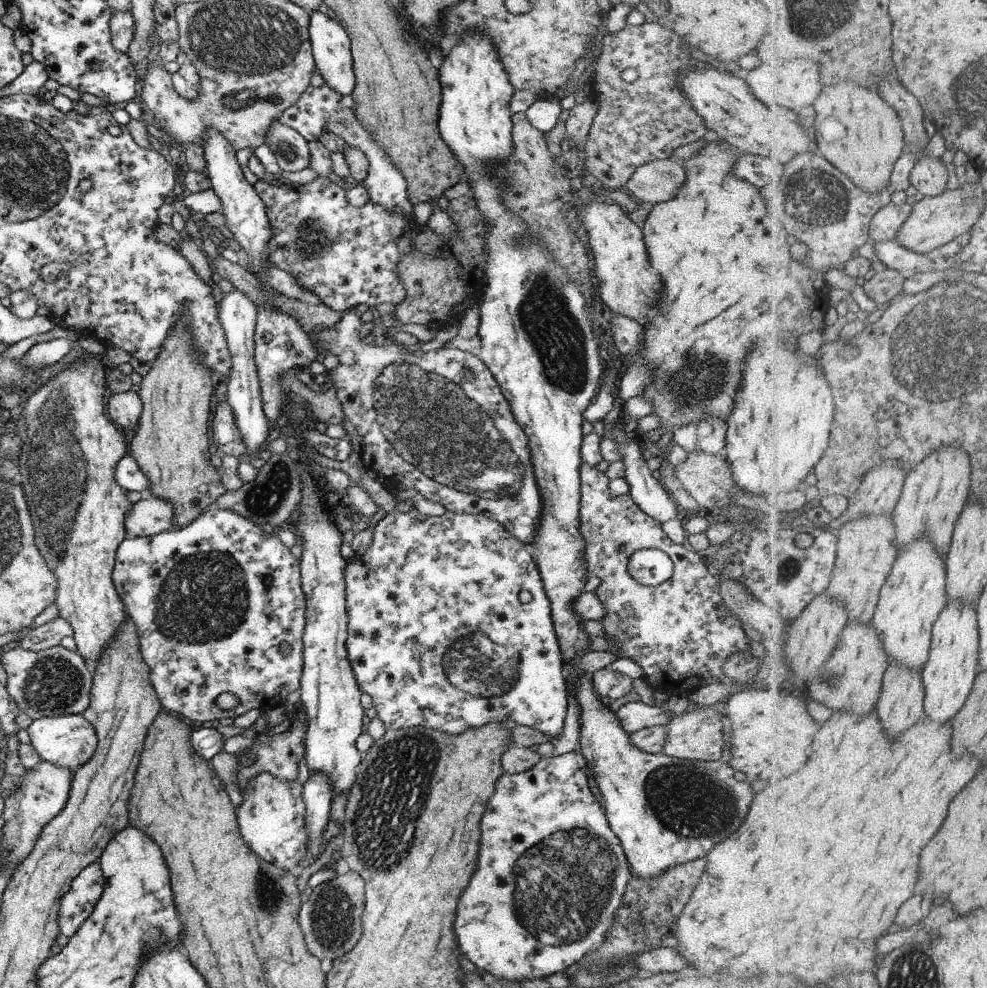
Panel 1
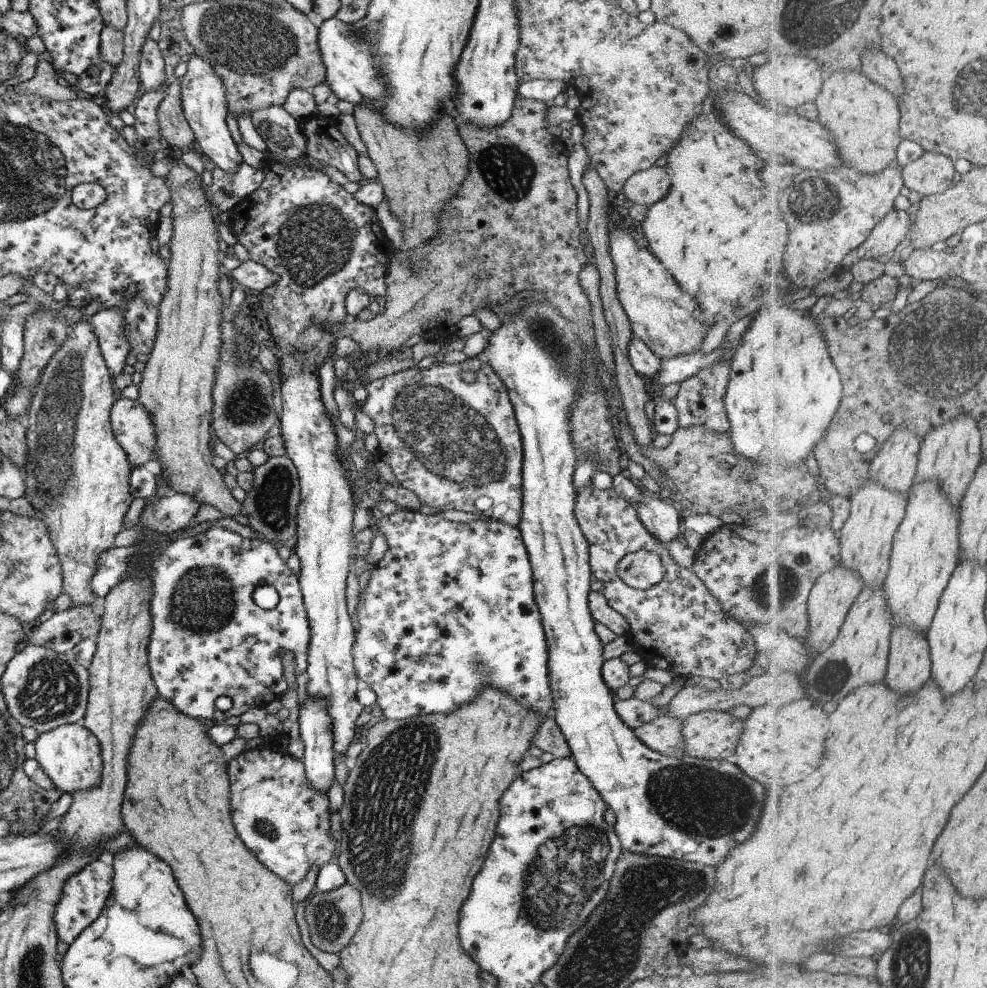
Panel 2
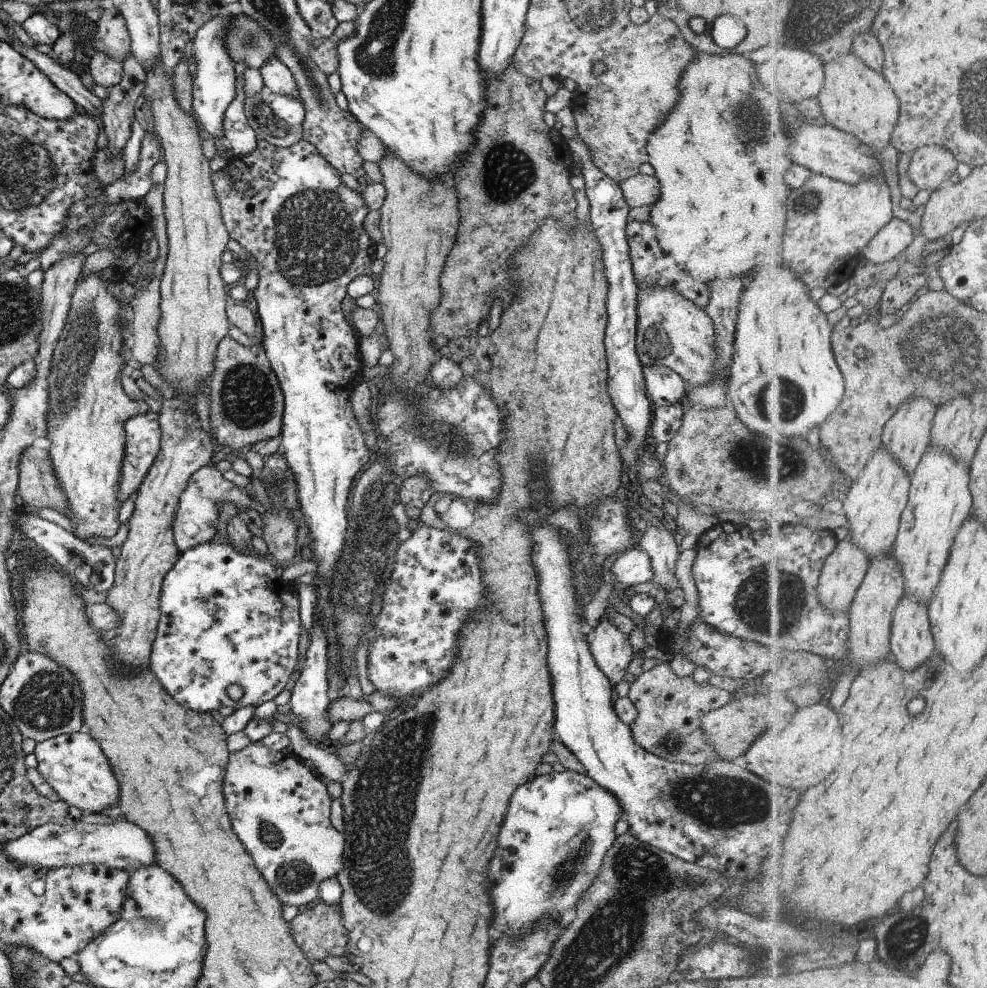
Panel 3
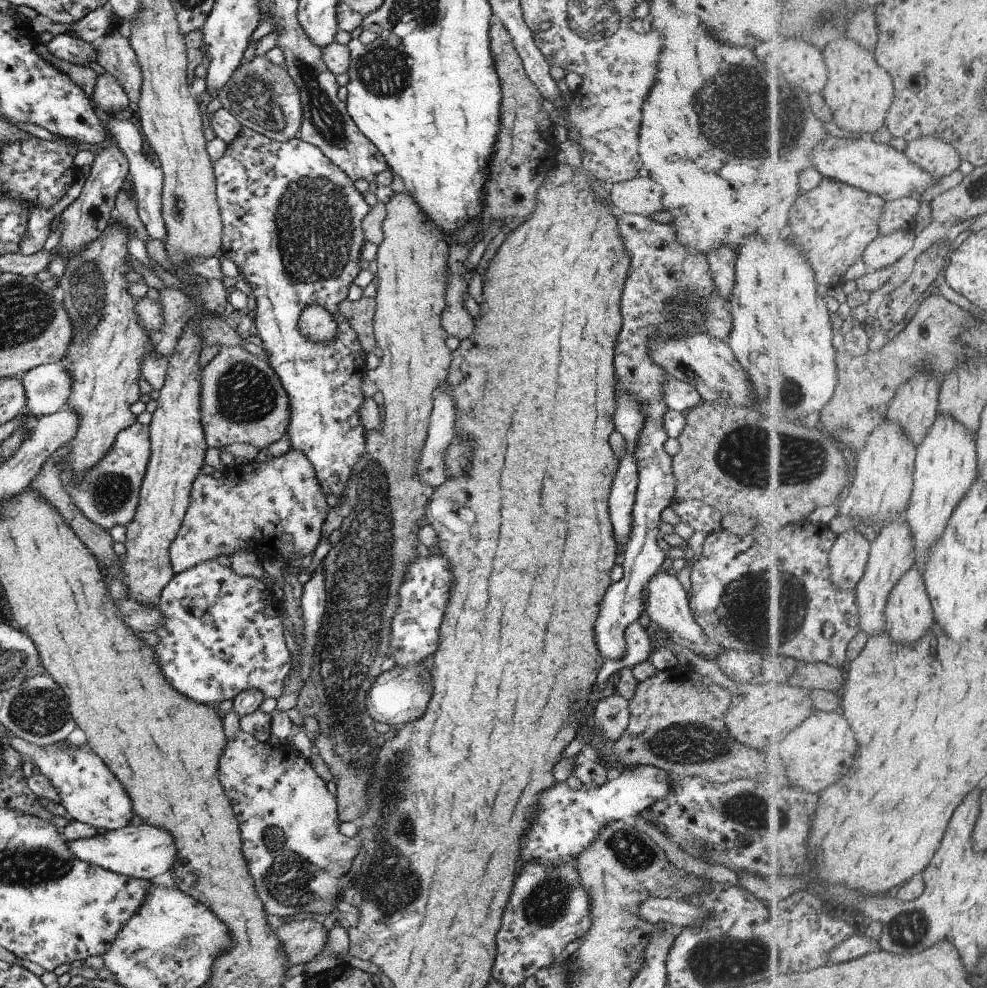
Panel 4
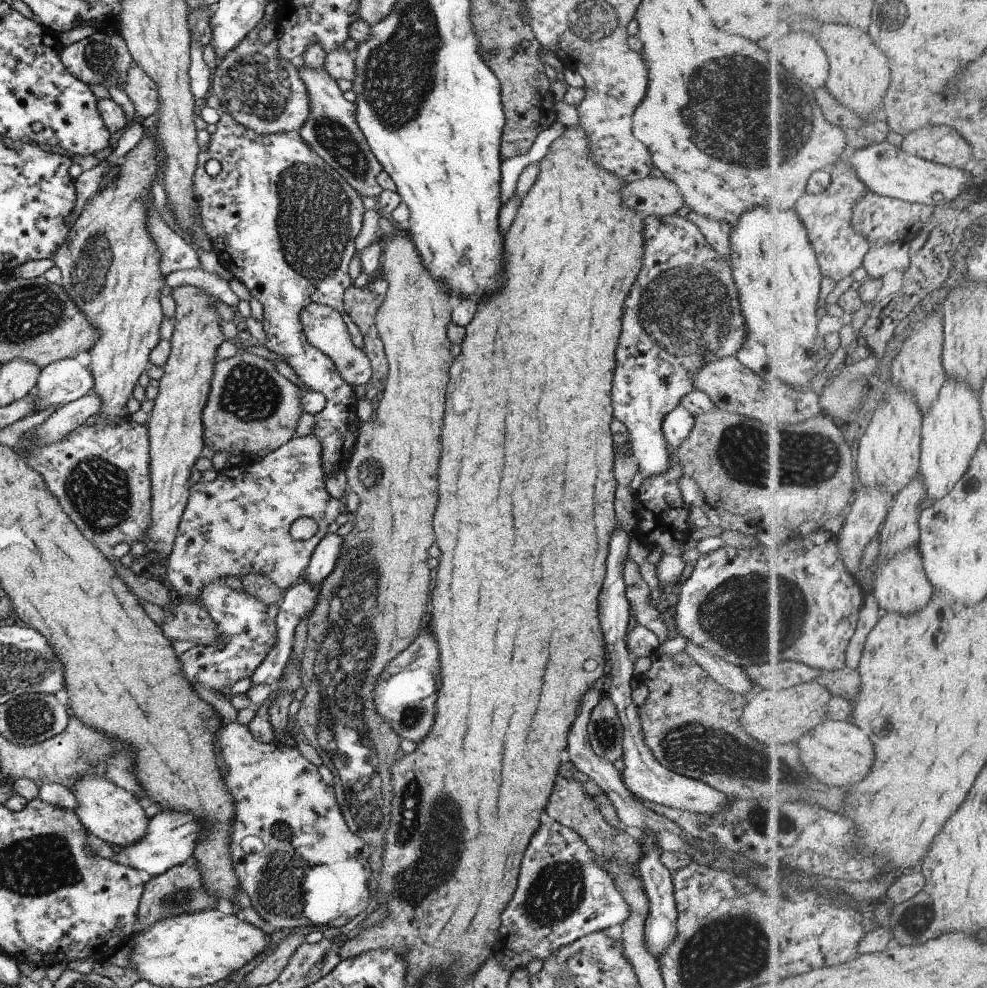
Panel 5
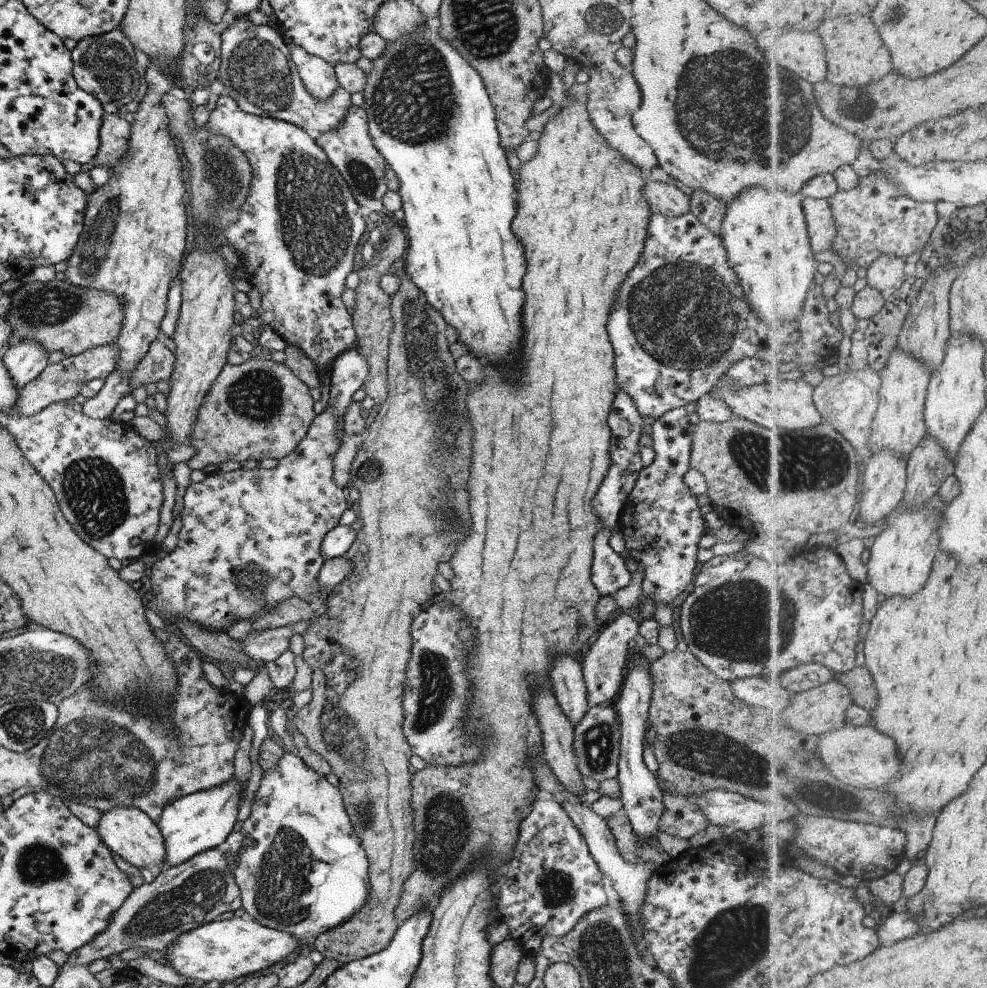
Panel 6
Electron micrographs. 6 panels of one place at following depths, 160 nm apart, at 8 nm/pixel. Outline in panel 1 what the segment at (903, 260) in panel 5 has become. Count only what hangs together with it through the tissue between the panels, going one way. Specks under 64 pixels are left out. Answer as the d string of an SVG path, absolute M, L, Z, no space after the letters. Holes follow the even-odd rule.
M889 203L873 217L870 228L871 241L895 241L901 227L908 221L914 205Z

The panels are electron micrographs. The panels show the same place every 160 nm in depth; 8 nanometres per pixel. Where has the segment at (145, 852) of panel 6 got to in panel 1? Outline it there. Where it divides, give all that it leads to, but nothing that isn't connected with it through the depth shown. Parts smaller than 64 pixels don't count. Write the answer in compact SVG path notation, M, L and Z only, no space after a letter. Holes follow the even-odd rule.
M82 715L43 717L32 721L26 732L29 736L30 745L40 756L41 761L67 769L72 774L90 759L96 747L94 728Z

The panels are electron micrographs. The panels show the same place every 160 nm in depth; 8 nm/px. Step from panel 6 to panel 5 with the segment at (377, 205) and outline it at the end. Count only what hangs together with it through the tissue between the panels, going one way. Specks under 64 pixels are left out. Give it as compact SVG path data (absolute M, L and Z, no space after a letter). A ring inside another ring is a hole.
M300 58L294 62L298 75L308 92L309 114L307 120L298 130L299 136L311 147L311 150L324 160L337 174L341 176L354 191L361 196L370 196L375 200L381 192L376 176L382 171L382 166L375 160L367 146L365 137L361 134L355 120L356 104L343 98L342 92L335 81L321 69L305 67Z

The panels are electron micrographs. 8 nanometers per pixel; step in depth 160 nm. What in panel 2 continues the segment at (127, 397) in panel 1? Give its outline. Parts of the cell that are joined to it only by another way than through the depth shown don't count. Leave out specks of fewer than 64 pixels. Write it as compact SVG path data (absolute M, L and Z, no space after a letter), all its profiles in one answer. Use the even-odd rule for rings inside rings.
M118 396L110 408L109 418L110 427L112 428L116 441L121 445L132 467L141 467L142 464L149 462L149 460L156 460L156 452L154 449L156 434L154 433L154 426L150 414L139 401L132 401Z

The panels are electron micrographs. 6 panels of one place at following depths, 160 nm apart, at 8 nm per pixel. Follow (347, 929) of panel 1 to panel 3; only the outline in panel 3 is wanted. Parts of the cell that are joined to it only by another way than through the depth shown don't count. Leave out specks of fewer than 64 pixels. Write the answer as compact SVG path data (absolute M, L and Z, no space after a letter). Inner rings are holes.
M319 899L313 908L307 908L295 915L290 921L290 935L309 961L321 961L327 956L344 954L348 934L342 925L340 907L326 905Z

